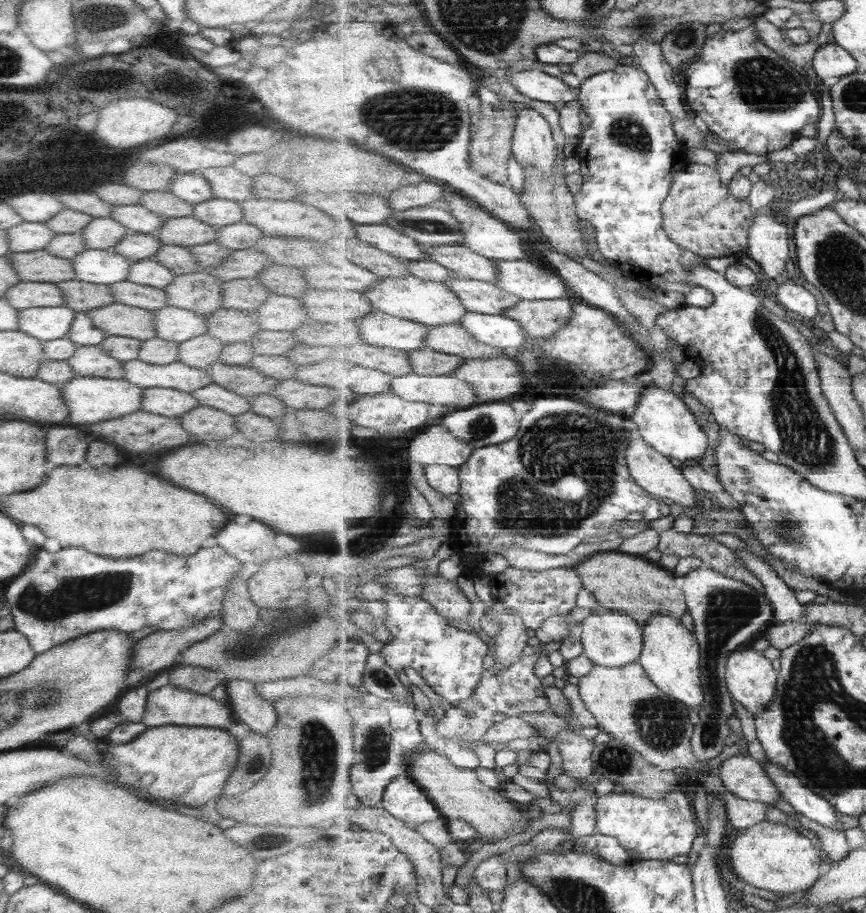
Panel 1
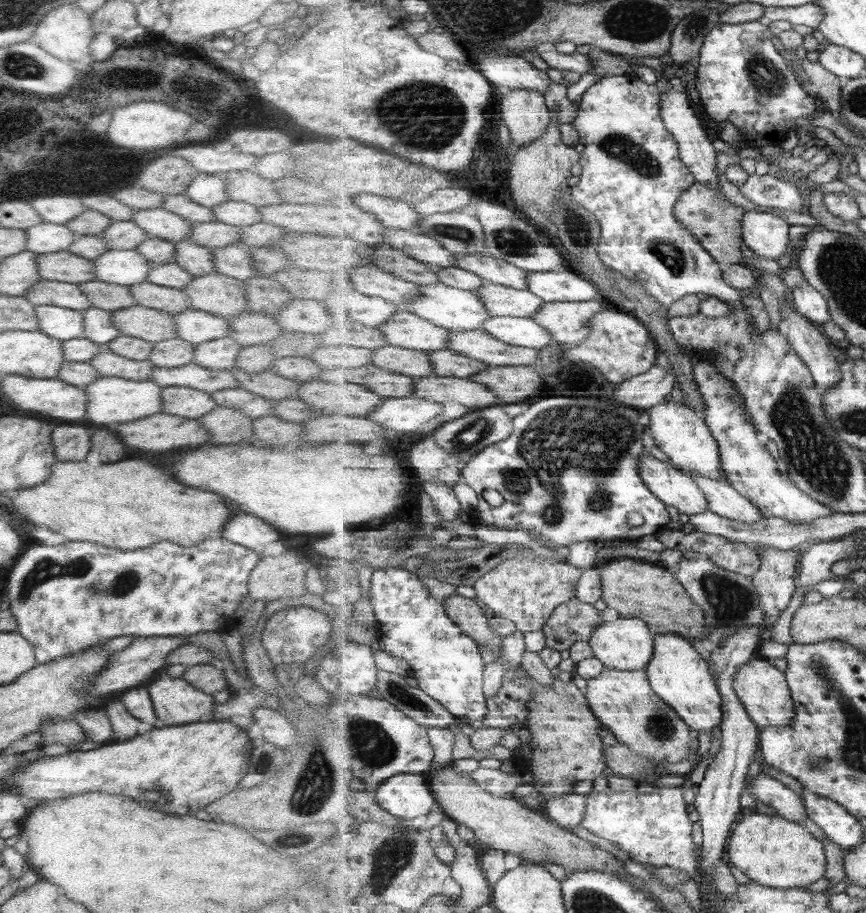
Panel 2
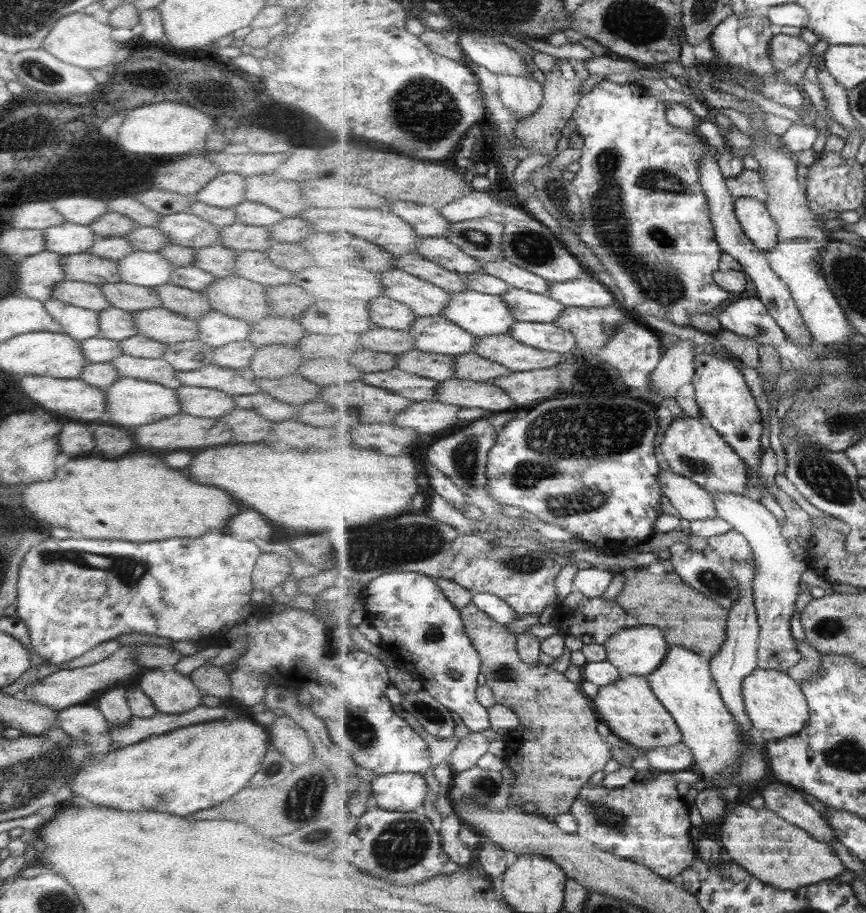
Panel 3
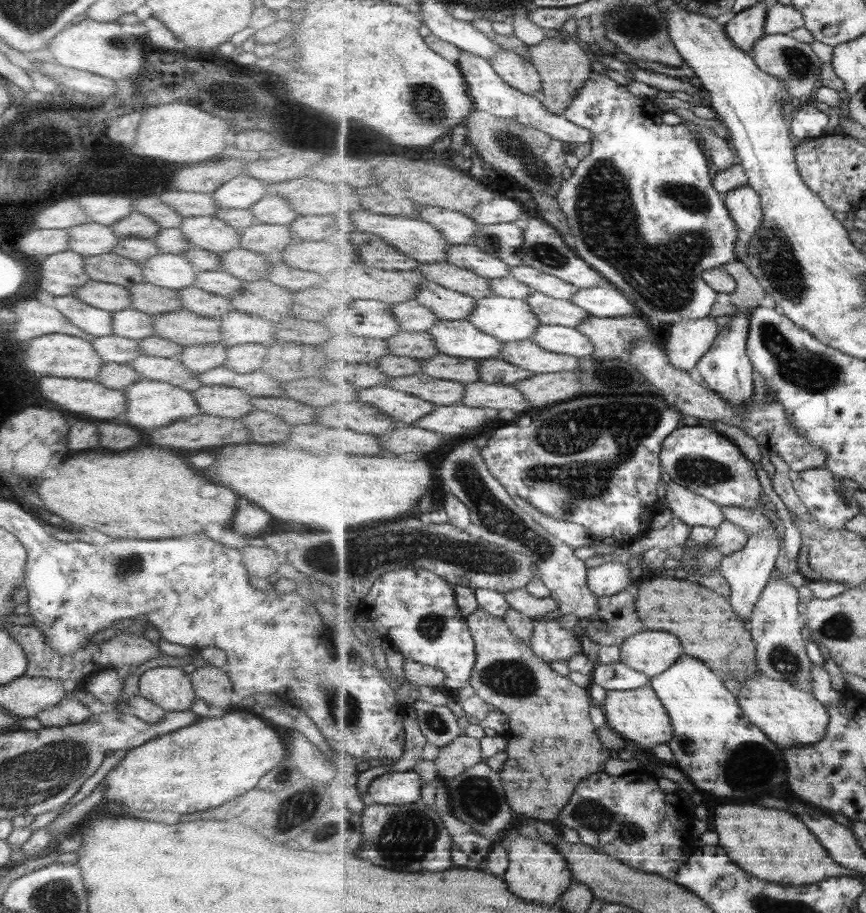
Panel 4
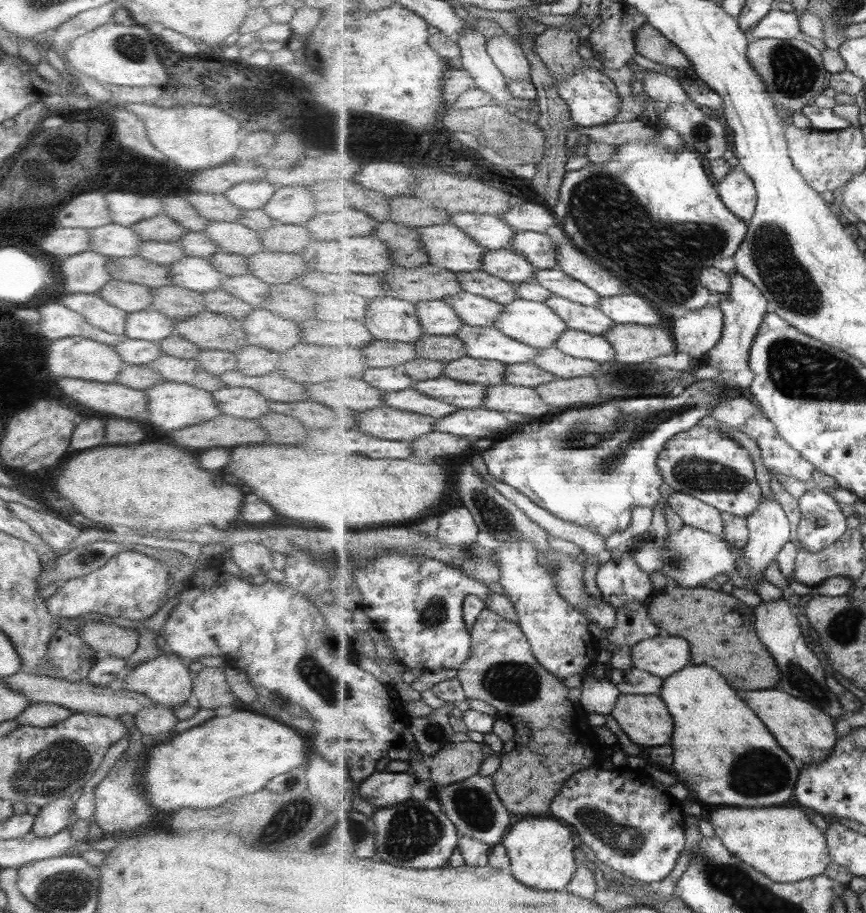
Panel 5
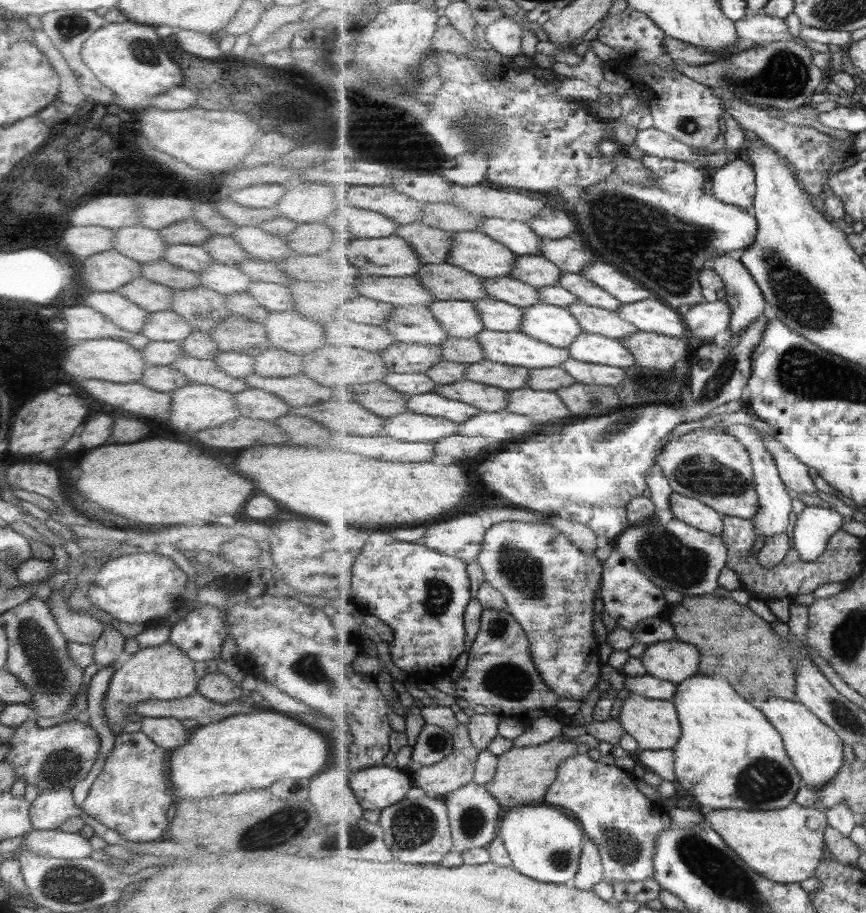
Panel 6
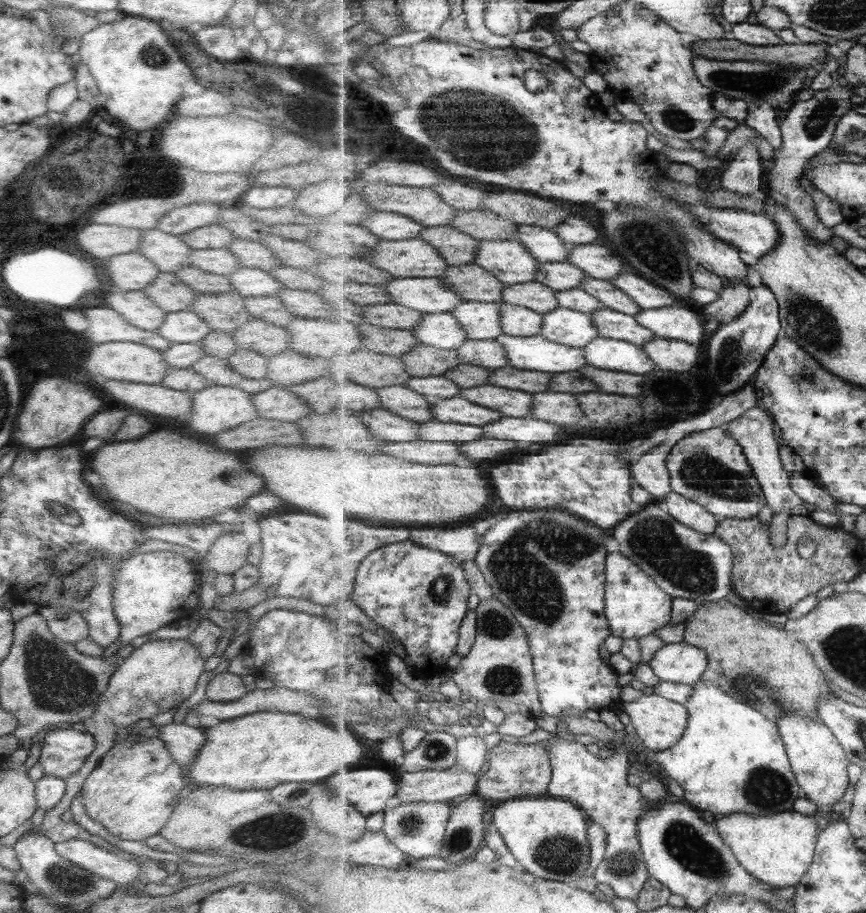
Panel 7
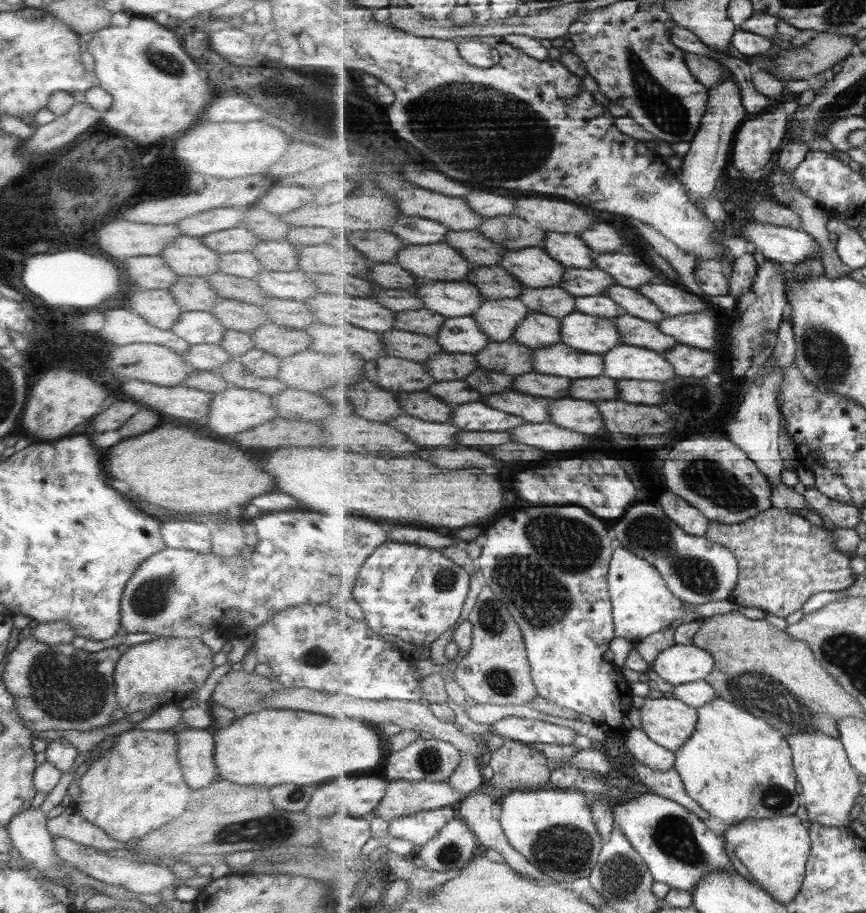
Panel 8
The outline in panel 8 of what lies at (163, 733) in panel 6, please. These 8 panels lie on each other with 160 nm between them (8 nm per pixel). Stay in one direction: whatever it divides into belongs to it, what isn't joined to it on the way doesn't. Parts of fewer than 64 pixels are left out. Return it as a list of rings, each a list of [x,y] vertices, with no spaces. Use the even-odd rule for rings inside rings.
[[[183,729],[176,734],[176,757],[185,784],[196,789],[217,780],[211,729]]]

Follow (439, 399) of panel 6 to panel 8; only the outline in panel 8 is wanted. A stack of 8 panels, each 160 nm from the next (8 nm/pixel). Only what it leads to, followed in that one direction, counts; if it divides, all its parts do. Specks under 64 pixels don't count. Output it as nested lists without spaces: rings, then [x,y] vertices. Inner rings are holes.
[[[479,401],[455,406],[450,423],[463,431],[505,432],[523,426],[526,420]]]

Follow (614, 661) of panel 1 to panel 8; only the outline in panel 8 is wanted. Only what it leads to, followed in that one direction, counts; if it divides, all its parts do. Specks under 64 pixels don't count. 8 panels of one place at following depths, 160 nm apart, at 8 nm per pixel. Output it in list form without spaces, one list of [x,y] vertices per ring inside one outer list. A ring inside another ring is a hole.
[[[675,643],[659,654],[651,669],[673,685],[681,685],[707,680],[716,664],[707,649]]]

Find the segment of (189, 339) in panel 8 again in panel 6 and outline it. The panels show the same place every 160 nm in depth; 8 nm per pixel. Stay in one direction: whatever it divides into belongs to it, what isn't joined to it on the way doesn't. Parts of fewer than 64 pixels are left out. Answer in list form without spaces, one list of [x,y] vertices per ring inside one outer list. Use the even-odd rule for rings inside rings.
[[[169,309],[149,313],[140,328],[140,334],[152,342],[180,342],[193,332],[192,328]]]

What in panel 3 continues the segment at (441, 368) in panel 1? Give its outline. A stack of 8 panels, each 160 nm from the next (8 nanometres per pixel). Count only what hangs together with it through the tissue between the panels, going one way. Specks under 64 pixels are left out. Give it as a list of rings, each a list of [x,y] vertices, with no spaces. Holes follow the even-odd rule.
[[[475,351],[455,357],[454,369],[455,379],[479,382],[490,382],[513,371],[498,362],[479,356]]]

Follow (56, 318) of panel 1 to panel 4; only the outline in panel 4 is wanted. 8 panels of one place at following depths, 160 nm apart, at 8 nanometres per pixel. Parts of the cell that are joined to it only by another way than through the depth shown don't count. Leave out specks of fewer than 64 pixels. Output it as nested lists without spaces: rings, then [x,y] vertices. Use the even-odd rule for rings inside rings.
[[[73,295],[54,298],[53,308],[87,336],[101,338],[111,335],[111,312],[87,306]]]

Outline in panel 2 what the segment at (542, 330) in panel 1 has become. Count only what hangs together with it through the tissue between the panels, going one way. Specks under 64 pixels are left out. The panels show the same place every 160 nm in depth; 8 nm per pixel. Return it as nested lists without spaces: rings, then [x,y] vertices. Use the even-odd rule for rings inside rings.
[[[598,300],[587,302],[546,302],[532,318],[551,331],[553,339],[565,347],[576,345],[591,334],[591,318],[595,313],[616,305]]]

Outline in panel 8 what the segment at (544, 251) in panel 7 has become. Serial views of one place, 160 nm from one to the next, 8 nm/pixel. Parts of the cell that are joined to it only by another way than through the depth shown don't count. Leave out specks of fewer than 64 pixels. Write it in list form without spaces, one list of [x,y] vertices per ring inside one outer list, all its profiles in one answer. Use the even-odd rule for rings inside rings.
[[[549,231],[544,242],[544,250],[566,268],[597,267],[595,251],[589,248],[579,235]]]

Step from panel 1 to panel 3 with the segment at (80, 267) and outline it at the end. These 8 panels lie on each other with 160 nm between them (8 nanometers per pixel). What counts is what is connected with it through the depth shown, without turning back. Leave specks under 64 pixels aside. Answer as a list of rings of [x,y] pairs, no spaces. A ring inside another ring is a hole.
[[[131,251],[116,261],[115,271],[119,282],[153,288],[168,283],[173,267],[158,252]]]

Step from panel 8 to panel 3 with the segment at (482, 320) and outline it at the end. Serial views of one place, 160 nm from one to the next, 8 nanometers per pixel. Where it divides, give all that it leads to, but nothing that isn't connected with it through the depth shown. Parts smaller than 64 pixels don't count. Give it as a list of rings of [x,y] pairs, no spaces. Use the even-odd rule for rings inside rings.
[[[385,296],[370,300],[369,316],[375,326],[390,330],[409,330],[419,318],[406,304]]]

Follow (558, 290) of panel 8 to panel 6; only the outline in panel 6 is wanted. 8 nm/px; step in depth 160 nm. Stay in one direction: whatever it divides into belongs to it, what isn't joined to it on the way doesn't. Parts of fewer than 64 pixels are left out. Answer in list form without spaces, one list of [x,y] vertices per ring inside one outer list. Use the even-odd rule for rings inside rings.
[[[513,277],[486,278],[484,289],[489,296],[522,309],[542,302],[539,288]]]

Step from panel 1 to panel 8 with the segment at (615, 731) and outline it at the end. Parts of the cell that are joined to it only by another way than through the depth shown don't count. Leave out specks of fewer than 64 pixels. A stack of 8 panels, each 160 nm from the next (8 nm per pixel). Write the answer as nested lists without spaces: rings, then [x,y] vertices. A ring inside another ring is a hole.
[[[670,695],[645,700],[640,709],[643,731],[667,750],[683,748],[697,730],[699,710]]]

